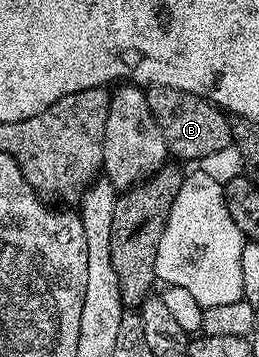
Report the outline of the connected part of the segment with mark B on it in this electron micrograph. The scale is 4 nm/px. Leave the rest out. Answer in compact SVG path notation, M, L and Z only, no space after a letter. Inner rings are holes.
M168 86L146 87L149 110L161 128L161 136L165 136L167 149L179 158L201 158L232 145L232 119L224 111L205 100L201 96L193 96L193 92Z

